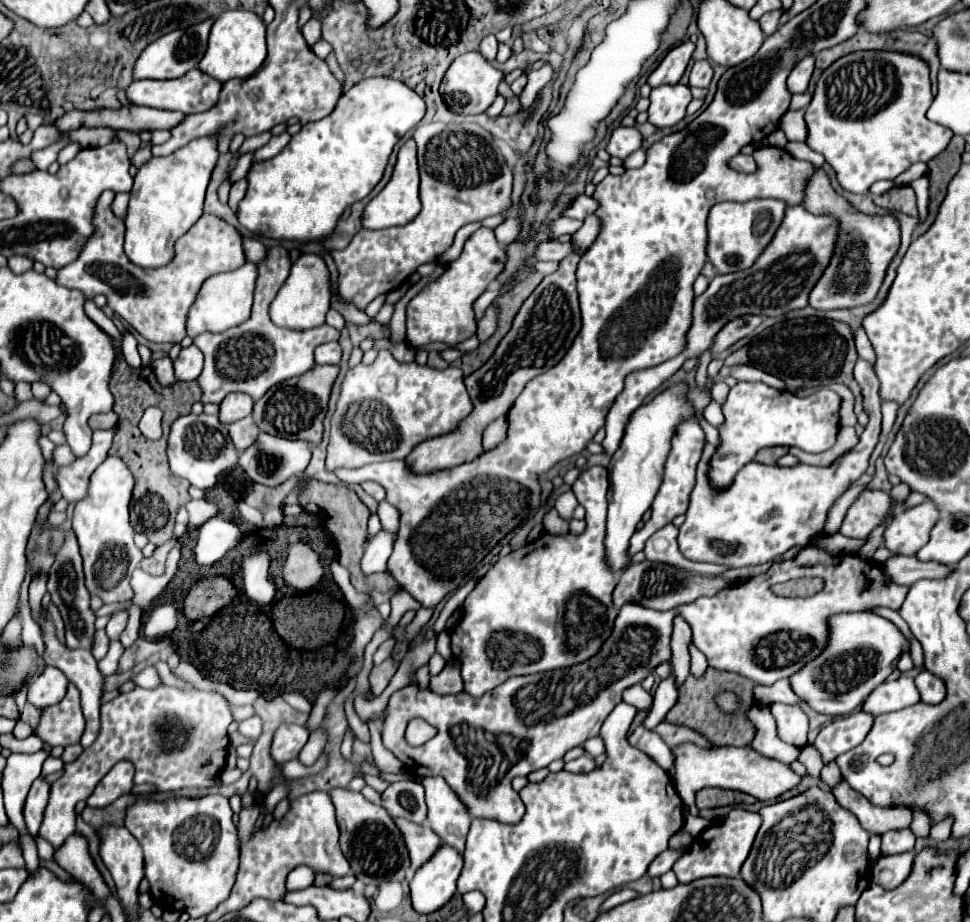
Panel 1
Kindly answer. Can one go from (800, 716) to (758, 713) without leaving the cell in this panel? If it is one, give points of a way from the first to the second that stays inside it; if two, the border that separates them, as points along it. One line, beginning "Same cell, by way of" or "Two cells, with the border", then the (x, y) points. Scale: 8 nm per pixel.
Two cells, with the border (769, 705), (770, 711), (774, 715), (774, 719), (776, 719), (778, 737), (782, 741), (799, 748)

